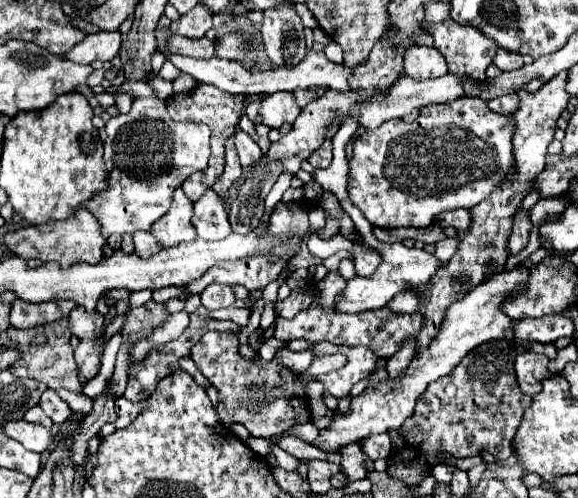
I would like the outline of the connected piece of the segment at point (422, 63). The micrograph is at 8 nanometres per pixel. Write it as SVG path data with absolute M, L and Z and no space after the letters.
M413 45L405 51L405 73L417 81L437 79L447 73L447 65L443 55L435 47Z

